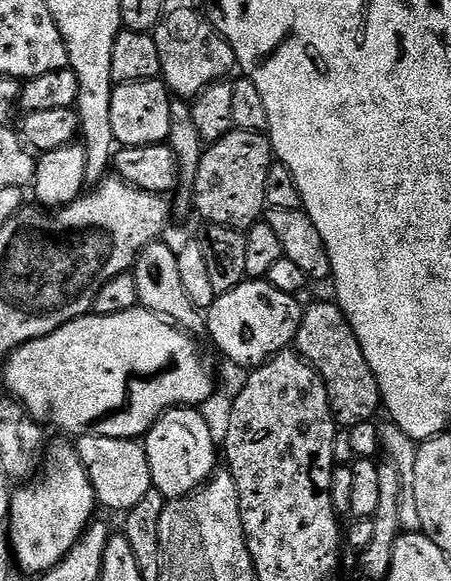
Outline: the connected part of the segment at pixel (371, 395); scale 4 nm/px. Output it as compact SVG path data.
M315 301L309 304L302 312L302 324L296 333L293 346L303 359L314 367L319 377L324 381L324 385L328 389L328 401L332 413L343 428L355 427L357 423L369 423L375 418L374 414L382 407L382 394L376 385L376 377L372 373L368 361L364 361L360 341L356 341L352 325L346 320L345 313L338 308L337 302Z

